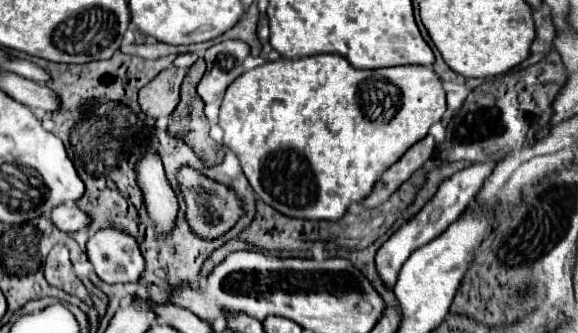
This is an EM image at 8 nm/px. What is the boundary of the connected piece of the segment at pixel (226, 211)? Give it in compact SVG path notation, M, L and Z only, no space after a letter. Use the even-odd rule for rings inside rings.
M184 167L178 173L178 181L180 181L180 189L184 193L186 199L186 217L188 223L192 227L192 231L202 237L202 239L216 239L220 235L224 235L230 227L234 227L234 223L238 221L238 217L242 215L240 209L240 199L234 195L232 189L224 187L222 183L216 181L208 181L206 177L202 177L202 173Z

